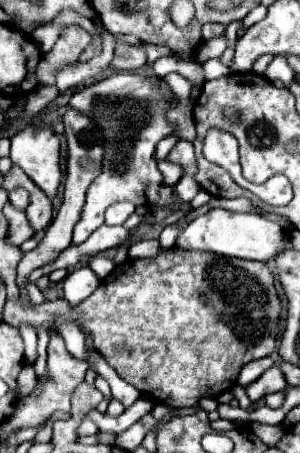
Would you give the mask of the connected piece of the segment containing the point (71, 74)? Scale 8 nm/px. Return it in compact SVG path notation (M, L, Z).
M104 33L104 51L100 57L96 57L94 61L86 63L78 62L72 67L64 67L62 73L58 73L58 91L66 93L68 89L76 87L78 83L84 83L86 79L98 75L100 71L104 71L112 59L112 51L114 51L114 35L112 33Z

